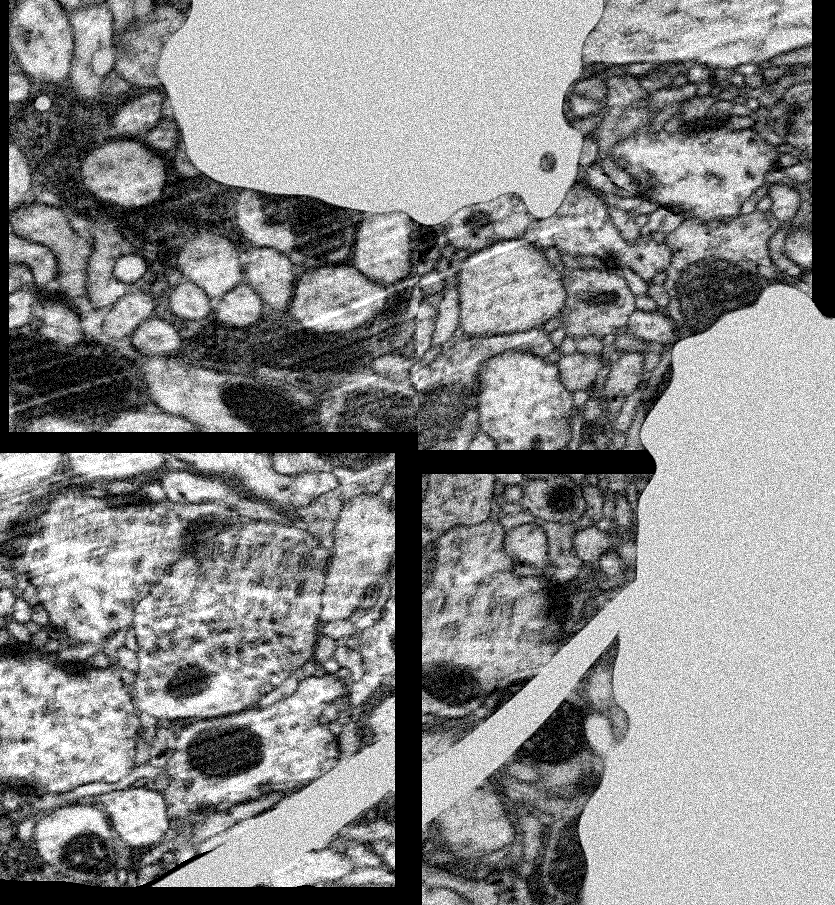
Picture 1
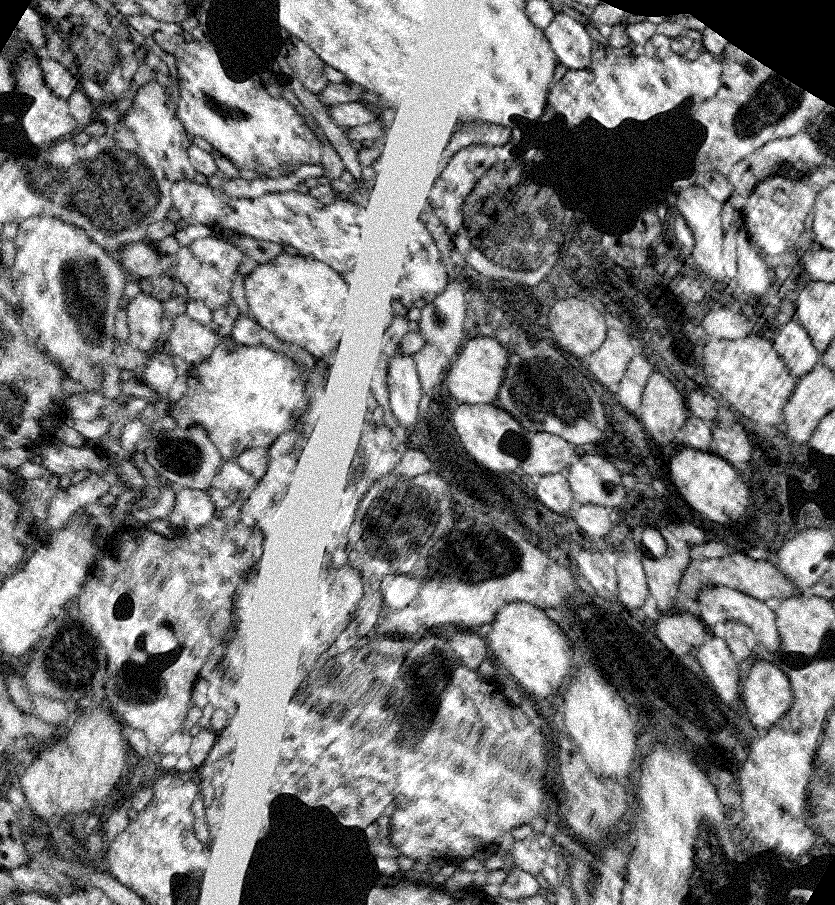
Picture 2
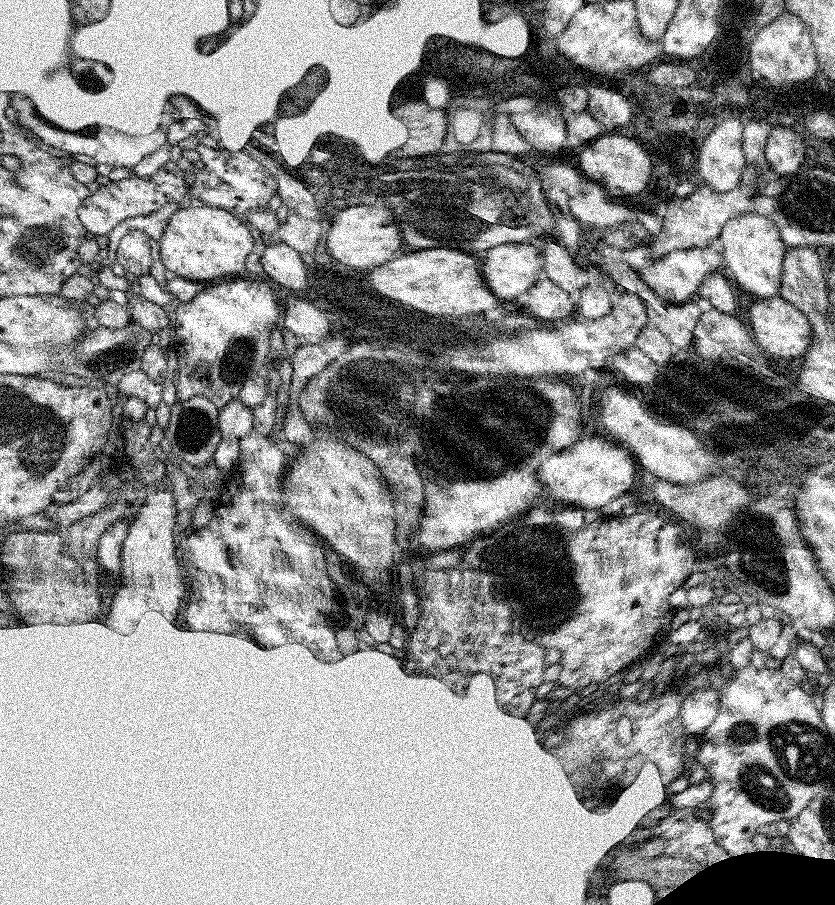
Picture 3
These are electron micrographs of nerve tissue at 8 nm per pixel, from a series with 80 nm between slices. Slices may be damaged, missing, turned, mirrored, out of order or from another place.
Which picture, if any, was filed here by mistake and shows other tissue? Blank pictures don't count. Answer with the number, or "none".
none

